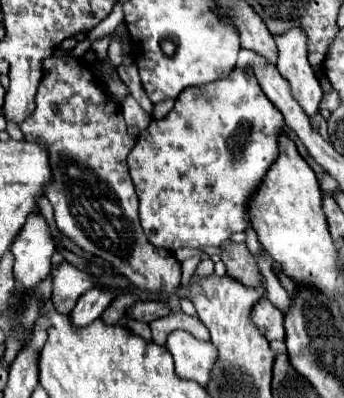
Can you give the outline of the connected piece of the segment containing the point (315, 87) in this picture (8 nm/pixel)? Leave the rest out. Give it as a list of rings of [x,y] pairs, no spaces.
[[[290,29],[284,35],[276,35],[274,39],[278,45],[276,69],[288,81],[292,89],[292,97],[296,97],[296,101],[308,113],[308,117],[314,117],[322,101],[322,89],[308,63],[308,53],[306,53],[308,39],[304,31]]]

